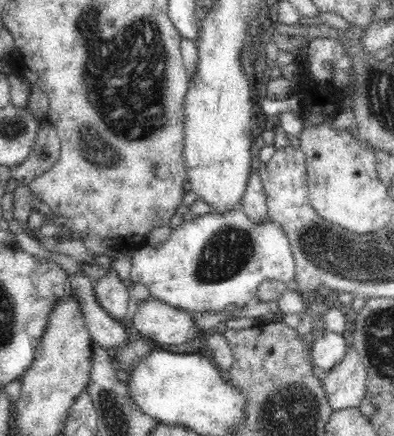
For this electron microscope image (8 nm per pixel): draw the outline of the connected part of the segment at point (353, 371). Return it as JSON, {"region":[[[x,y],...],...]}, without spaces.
{"region":[[[348,345],[344,359],[321,379],[333,412],[359,407],[367,396],[366,368],[352,345]]]}

